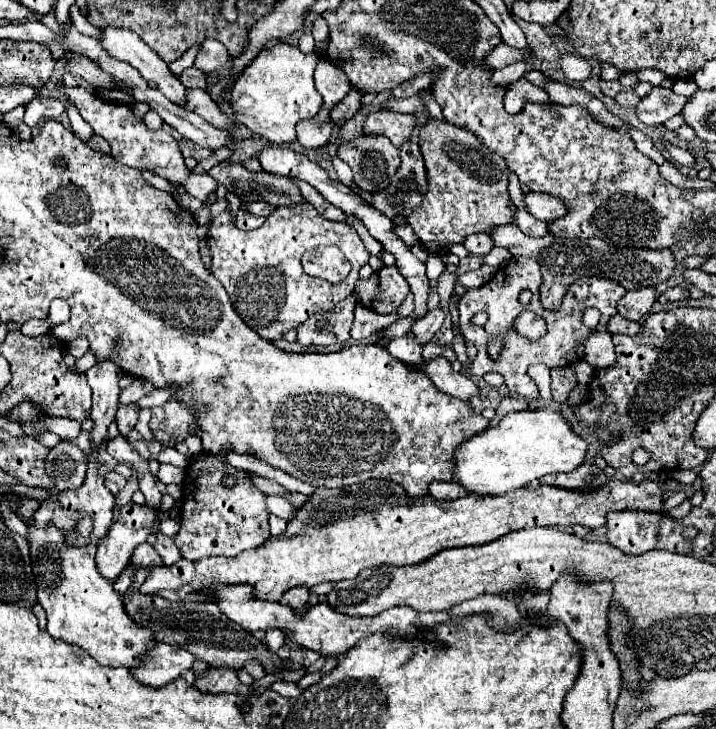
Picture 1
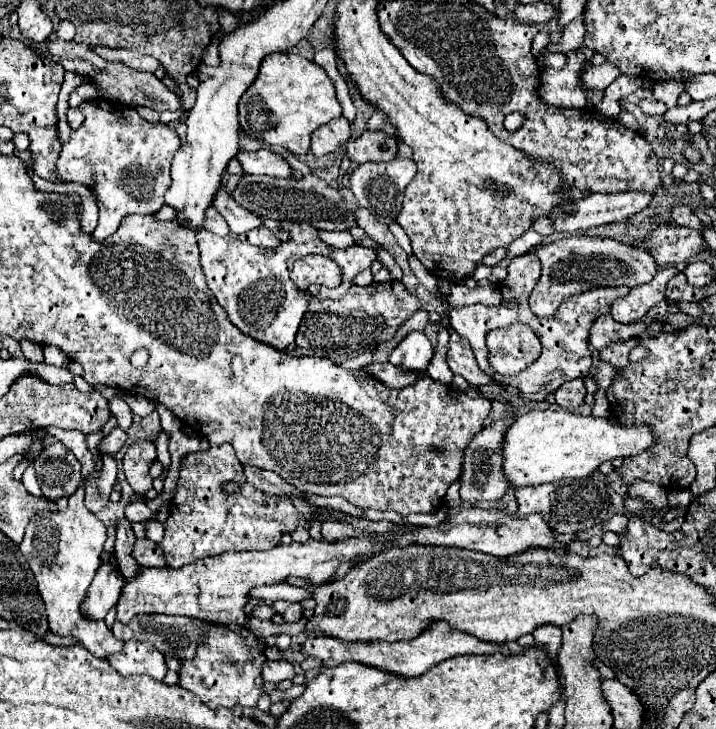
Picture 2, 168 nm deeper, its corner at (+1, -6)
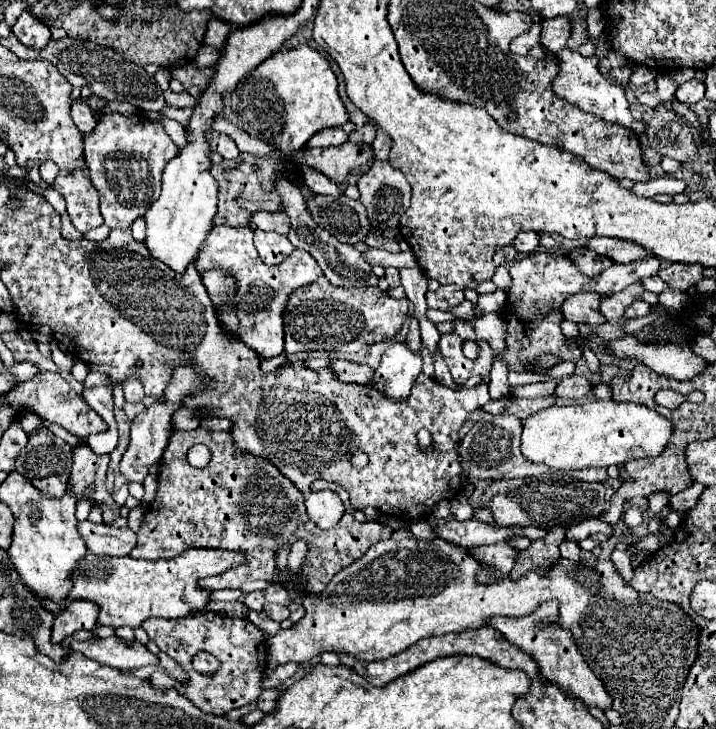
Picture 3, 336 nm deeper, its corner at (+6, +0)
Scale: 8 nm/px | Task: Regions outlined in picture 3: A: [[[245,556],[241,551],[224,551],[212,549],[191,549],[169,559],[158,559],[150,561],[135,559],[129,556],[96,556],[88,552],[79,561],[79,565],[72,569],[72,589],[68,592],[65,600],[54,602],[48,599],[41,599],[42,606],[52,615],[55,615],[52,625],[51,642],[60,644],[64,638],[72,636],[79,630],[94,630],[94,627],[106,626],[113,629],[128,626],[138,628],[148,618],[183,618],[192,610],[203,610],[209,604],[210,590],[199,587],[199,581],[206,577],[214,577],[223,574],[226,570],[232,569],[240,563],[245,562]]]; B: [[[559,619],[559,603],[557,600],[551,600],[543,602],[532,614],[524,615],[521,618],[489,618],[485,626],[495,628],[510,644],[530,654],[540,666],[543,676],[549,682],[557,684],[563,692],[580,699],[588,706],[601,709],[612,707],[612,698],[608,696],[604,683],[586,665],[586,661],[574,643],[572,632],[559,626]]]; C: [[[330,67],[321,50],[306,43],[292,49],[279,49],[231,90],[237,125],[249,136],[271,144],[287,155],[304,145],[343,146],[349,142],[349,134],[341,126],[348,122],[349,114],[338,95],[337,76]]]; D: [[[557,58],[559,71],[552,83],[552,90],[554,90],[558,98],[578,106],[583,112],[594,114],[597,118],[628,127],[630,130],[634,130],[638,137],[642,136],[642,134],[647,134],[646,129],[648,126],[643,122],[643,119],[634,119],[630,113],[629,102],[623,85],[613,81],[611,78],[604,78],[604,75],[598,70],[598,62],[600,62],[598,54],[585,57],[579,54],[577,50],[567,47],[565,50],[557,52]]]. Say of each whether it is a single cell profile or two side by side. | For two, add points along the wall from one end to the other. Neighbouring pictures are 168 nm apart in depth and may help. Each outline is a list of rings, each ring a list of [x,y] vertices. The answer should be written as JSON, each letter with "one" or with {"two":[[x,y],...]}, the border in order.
{"A":{"two":[[55,615],[70,602],[76,599],[84,599],[91,601],[98,608],[97,624]]},"B":"one","C":{"two":[[340,127],[332,126],[320,129],[307,144]]},"D":"one"}

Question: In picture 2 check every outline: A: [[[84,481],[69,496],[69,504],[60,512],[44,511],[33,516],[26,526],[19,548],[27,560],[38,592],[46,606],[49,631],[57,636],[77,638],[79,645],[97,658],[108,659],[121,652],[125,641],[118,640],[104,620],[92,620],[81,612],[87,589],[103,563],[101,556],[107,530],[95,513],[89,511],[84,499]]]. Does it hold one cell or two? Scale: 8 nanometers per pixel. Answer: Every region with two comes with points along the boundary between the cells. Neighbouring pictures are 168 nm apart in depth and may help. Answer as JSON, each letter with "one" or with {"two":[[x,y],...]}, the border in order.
{"A":"one"}

